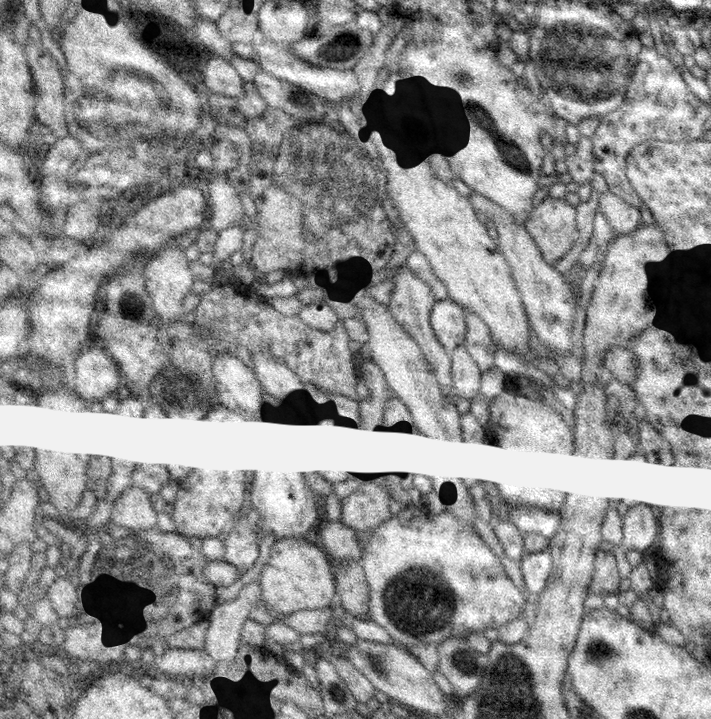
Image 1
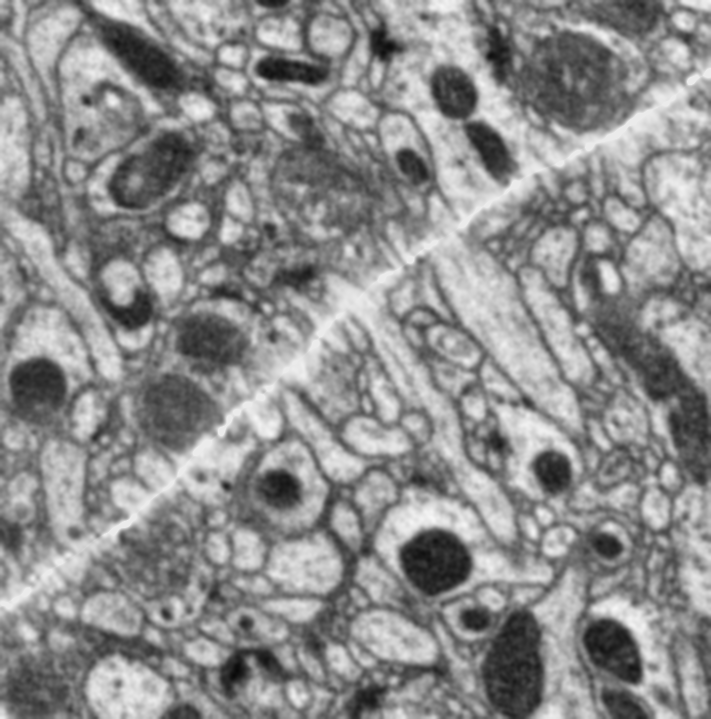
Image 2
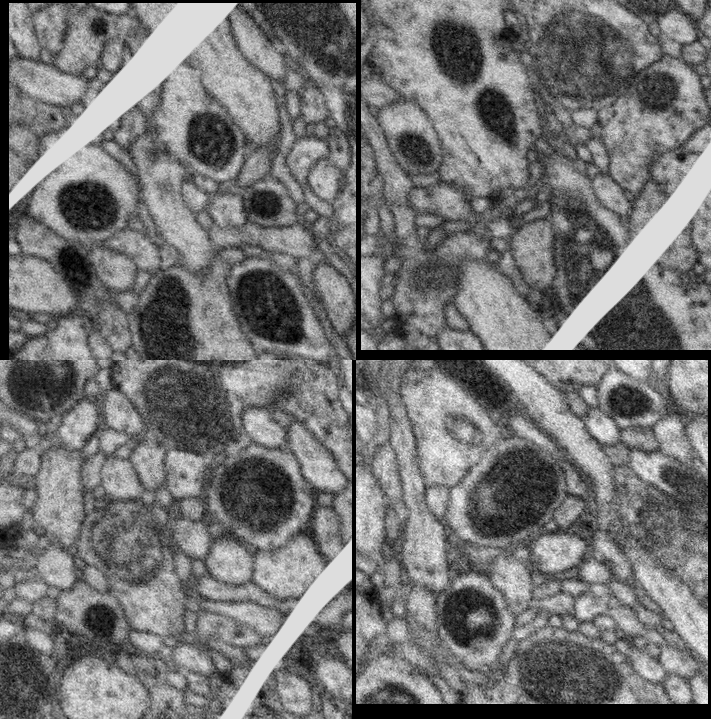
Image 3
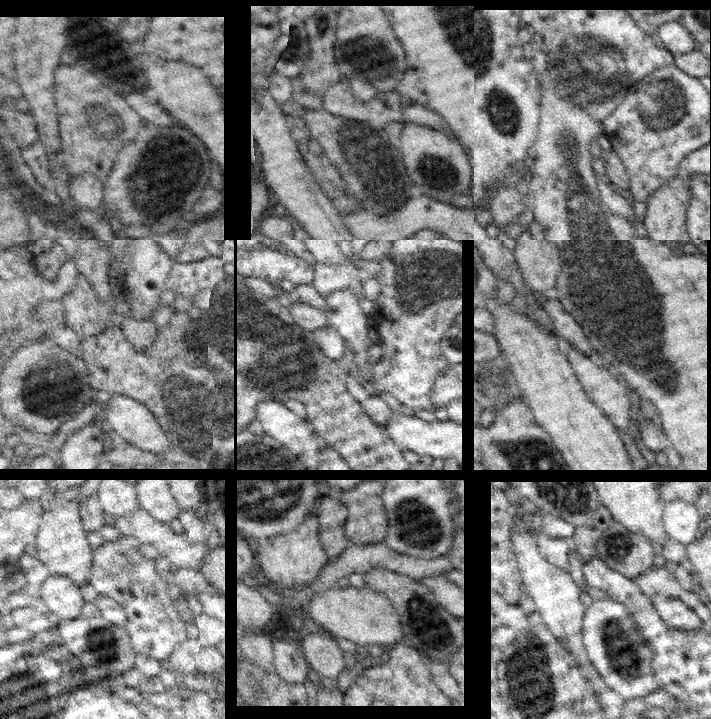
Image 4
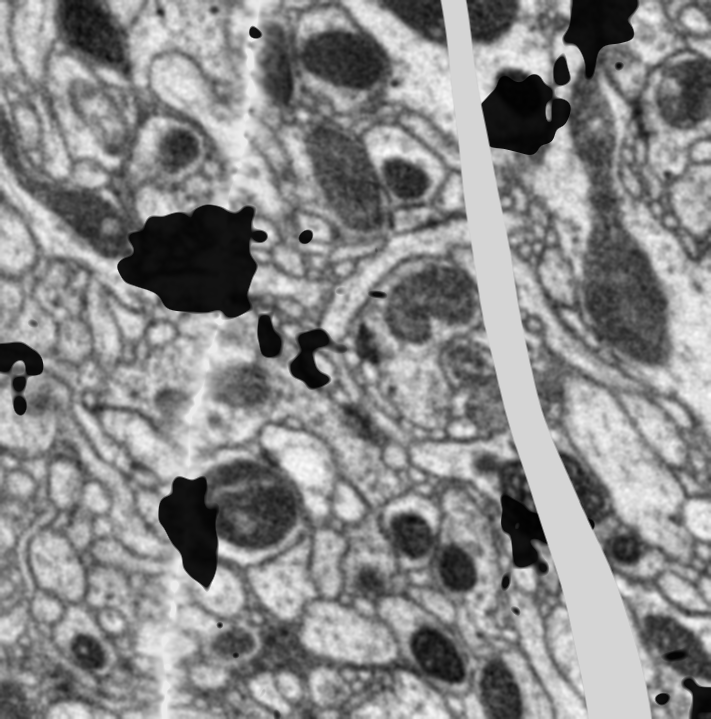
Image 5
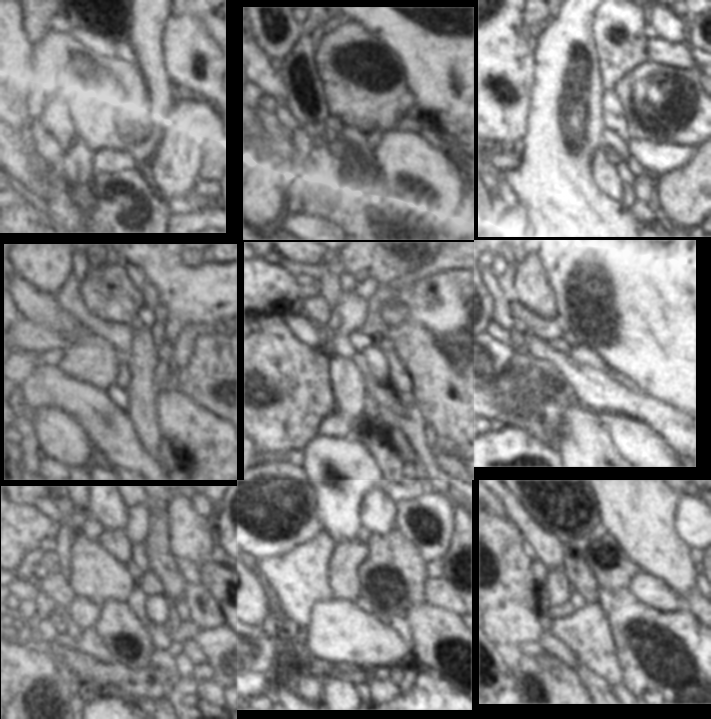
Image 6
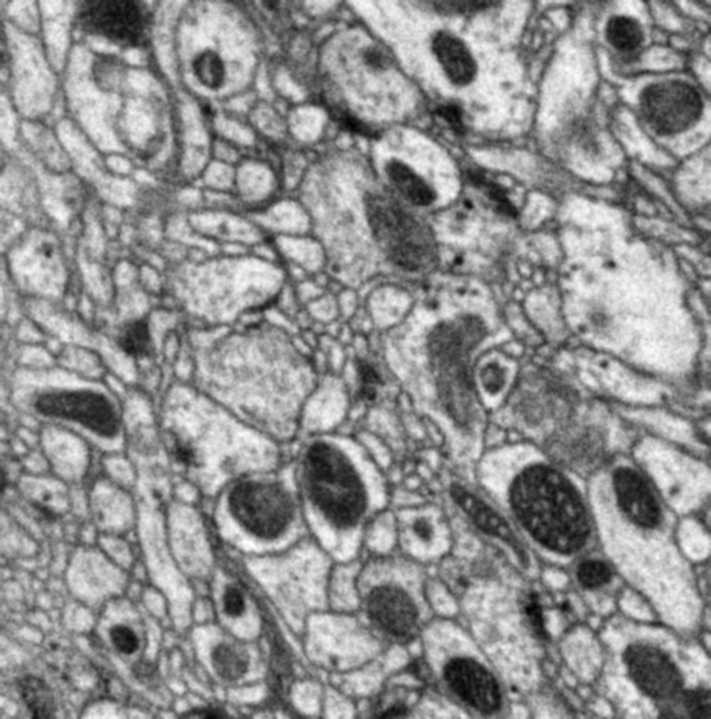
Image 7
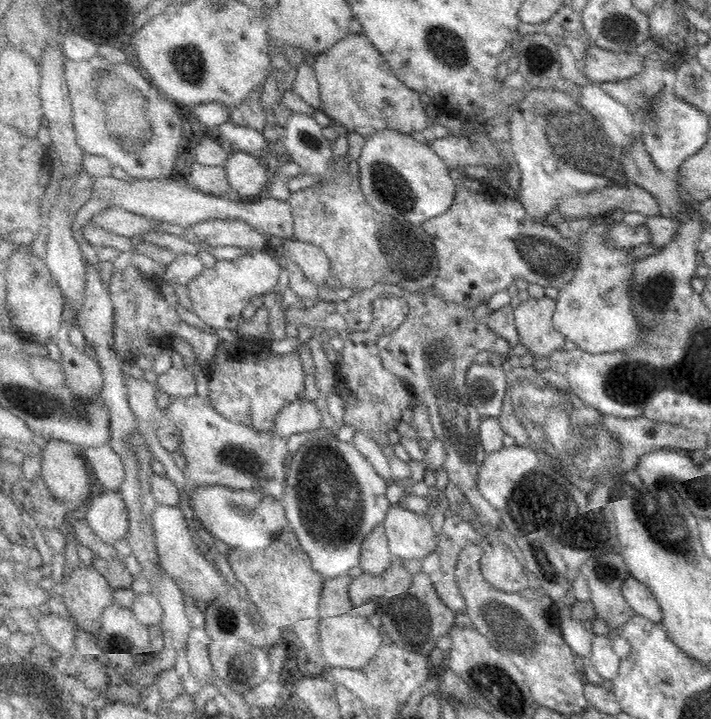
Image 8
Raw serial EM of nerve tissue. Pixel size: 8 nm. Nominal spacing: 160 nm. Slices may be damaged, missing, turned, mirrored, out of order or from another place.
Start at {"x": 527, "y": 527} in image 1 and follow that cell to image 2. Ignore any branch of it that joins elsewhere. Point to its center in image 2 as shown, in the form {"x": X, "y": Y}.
{"x": 626, "y": 497}

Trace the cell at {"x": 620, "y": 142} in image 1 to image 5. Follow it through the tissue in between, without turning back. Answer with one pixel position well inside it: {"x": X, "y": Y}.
{"x": 687, "y": 99}

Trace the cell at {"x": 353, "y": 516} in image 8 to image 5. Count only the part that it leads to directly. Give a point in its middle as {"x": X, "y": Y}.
{"x": 307, "y": 460}

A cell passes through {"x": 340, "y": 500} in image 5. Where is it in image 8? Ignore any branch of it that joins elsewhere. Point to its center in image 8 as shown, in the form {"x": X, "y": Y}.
{"x": 376, "y": 559}

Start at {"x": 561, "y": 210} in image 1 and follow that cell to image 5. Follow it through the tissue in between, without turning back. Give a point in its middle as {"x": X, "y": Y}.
{"x": 556, "y": 273}

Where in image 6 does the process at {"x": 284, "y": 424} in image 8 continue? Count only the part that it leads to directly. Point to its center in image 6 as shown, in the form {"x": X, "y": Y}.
{"x": 349, "y": 383}

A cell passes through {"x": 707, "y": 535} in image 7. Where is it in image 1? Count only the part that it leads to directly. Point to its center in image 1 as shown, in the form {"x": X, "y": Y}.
{"x": 640, "y": 524}

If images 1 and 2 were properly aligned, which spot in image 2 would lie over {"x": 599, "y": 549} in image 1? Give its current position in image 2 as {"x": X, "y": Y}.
{"x": 609, "y": 518}

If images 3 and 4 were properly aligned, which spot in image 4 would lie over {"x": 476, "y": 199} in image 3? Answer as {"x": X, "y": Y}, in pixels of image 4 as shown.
{"x": 483, "y": 216}

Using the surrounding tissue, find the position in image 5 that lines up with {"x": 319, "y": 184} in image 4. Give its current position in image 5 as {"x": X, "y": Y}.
{"x": 283, "y": 186}

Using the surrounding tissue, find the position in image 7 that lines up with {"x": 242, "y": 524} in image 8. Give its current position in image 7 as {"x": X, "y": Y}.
{"x": 254, "y": 521}

